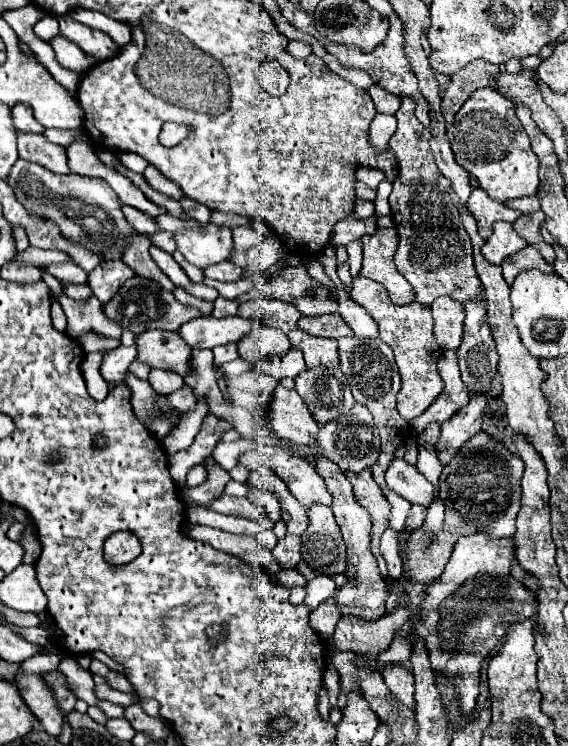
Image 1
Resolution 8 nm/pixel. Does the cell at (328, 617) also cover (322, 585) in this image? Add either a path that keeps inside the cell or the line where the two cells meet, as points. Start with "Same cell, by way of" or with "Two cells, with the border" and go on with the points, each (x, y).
Two cells, with the border (311, 610), (318, 607), (318, 605), (320, 605), (322, 601), (325, 601), (326, 599), (335, 596)

